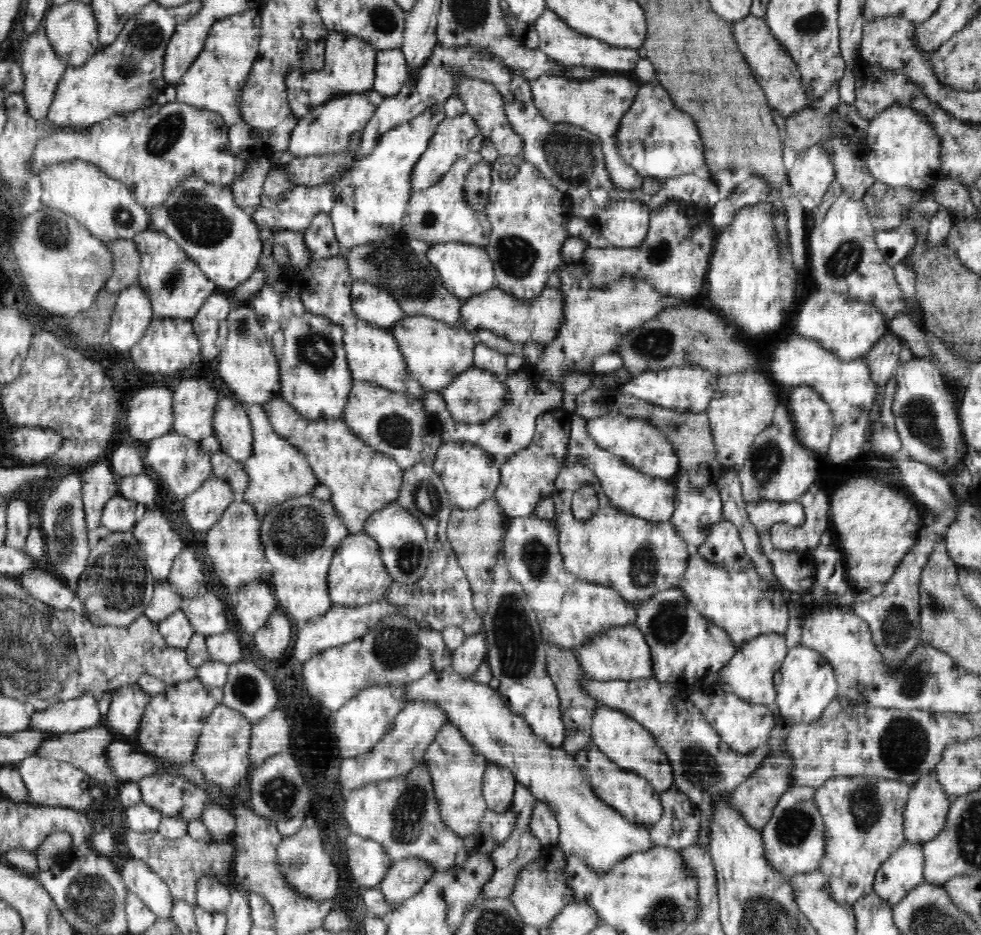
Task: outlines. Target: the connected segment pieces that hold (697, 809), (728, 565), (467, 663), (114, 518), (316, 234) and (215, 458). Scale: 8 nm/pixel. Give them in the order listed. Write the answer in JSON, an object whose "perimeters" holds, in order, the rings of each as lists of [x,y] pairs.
{"perimeters":[[[[675,786],[659,795],[663,813],[655,825],[648,826],[652,843],[656,847],[674,850],[698,844],[702,838],[702,807],[693,803]]],[[[726,519],[714,523],[709,528],[707,539],[696,549],[708,563],[733,572],[748,571],[752,568],[751,559],[745,553],[738,527]]],[[[483,632],[466,636],[462,646],[454,651],[451,667],[461,676],[470,676],[487,656],[487,640]]],[[[114,494],[102,508],[101,525],[110,532],[131,532],[136,518],[136,502]]],[[[318,213],[313,218],[311,226],[301,234],[306,244],[306,251],[310,253],[310,259],[337,256],[341,246],[338,244],[333,222],[328,214]]],[[[222,449],[211,456],[213,475],[227,481],[237,497],[241,497],[249,485],[243,463],[230,458]]]]}

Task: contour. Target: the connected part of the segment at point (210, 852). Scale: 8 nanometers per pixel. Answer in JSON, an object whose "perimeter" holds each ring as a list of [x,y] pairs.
{"perimeter":[[[131,830],[126,836],[126,846],[129,856],[139,858],[150,866],[166,883],[173,898],[181,898],[190,904],[196,903],[196,882],[202,876],[213,876],[226,881],[233,872],[234,845],[232,839],[212,842],[194,840],[189,835],[178,840],[163,838],[157,831],[150,833],[133,833]]]}

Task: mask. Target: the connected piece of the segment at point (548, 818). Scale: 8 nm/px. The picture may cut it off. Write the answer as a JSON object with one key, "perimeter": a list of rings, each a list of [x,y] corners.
{"perimeter":[[[536,799],[529,825],[532,834],[540,840],[544,848],[558,846],[560,830],[558,819],[545,802]]]}

